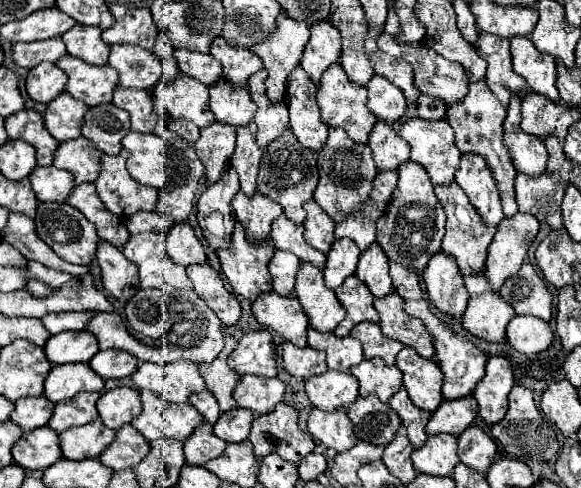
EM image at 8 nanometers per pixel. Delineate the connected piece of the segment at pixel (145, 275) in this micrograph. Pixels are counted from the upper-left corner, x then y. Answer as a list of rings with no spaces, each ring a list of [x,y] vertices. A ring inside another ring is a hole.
[[[136,234],[130,238],[130,242],[122,248],[124,256],[134,262],[140,270],[140,280],[142,280],[142,288],[162,288],[172,286],[172,288],[192,288],[190,278],[186,276],[184,266],[178,266],[170,260],[170,256],[166,254],[166,244],[164,244],[164,236],[162,234]]]

